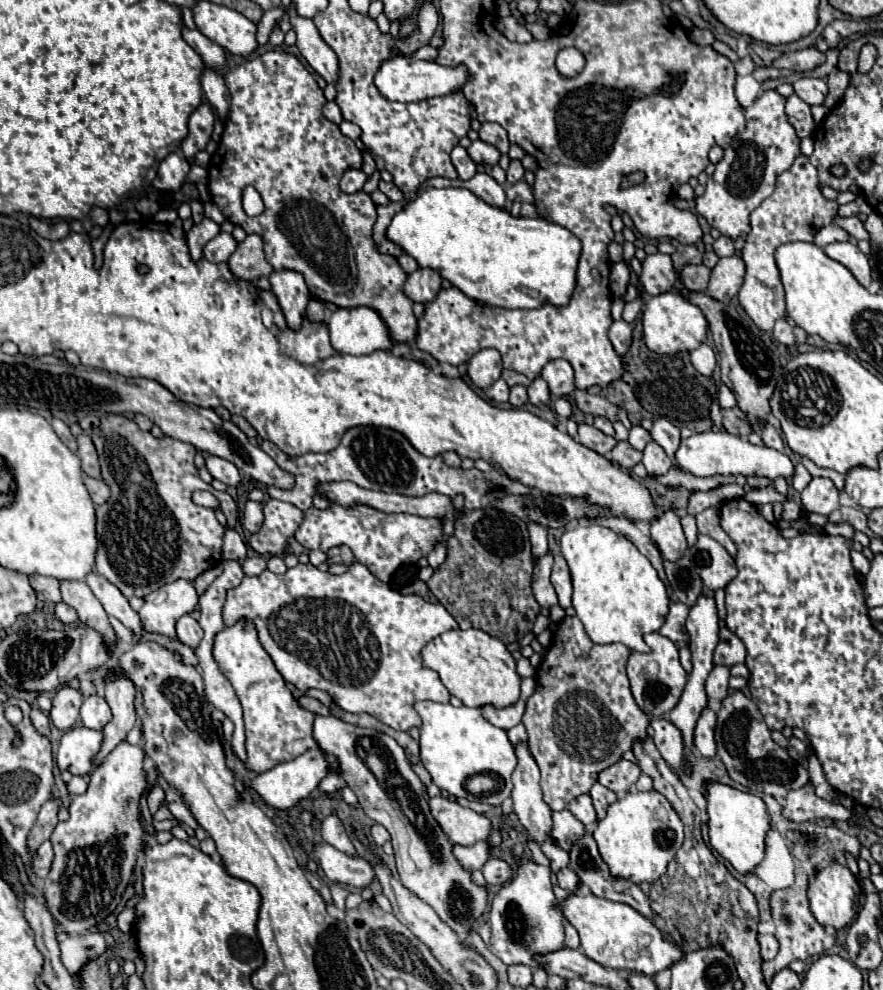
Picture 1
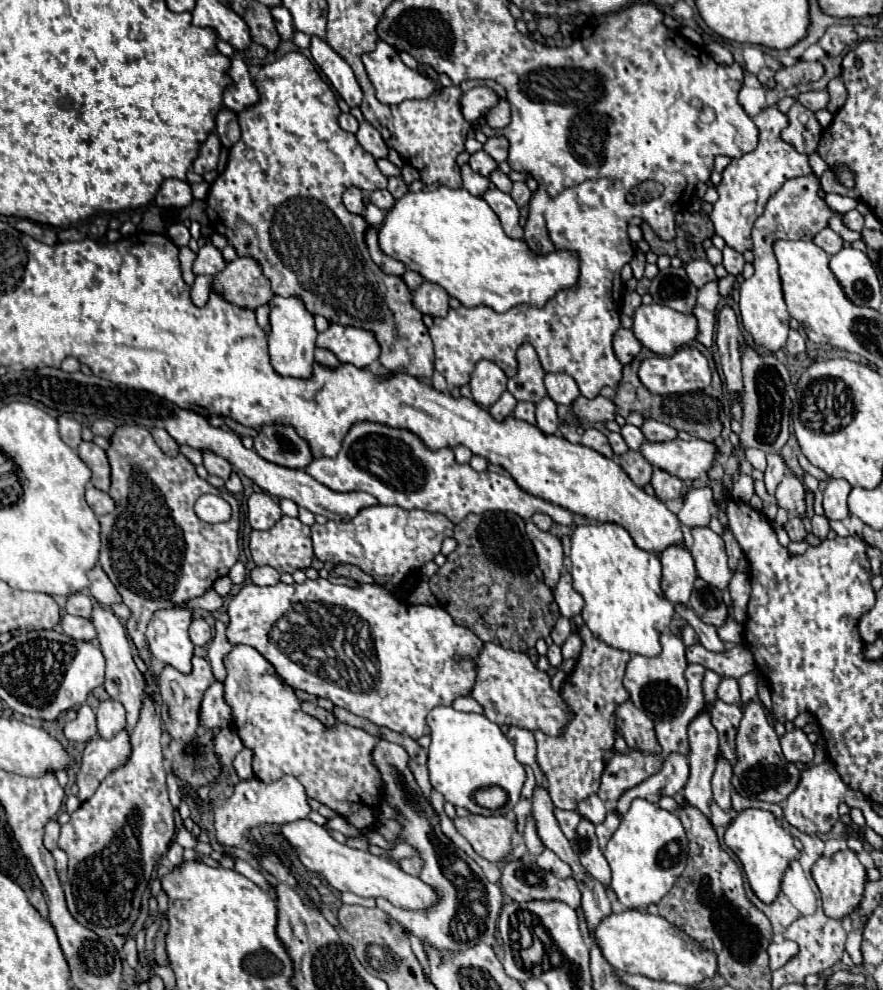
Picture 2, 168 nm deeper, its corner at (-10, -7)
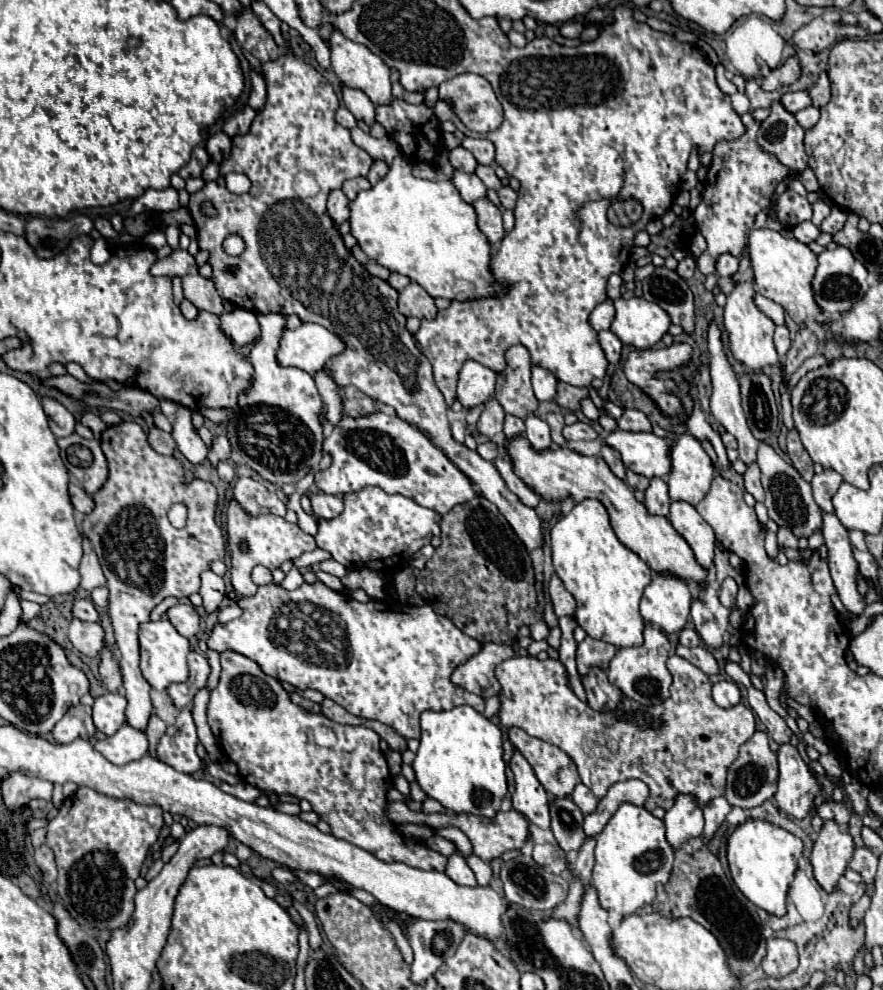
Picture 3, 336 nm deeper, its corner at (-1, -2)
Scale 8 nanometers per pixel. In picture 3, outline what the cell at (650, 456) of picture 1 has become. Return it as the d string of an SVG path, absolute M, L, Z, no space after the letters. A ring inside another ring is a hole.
M652 478L650 488L646 490L644 506L654 516L668 516L670 496L668 496L668 490L666 490L666 482L662 478Z

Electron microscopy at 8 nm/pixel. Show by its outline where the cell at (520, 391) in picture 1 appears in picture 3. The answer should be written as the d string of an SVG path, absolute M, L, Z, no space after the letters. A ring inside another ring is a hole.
M506 416L506 422L504 422L504 438L506 442L518 438L524 434L524 422L520 418L514 418L514 416Z

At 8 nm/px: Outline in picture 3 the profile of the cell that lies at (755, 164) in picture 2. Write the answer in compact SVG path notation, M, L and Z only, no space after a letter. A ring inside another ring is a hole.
M750 112L742 116L742 122L746 132L740 138L722 140L714 146L714 160L706 174L702 202L694 210L698 232L706 238L708 244L708 248L696 260L698 270L704 276L716 272L716 260L720 254L728 252L732 256L742 256L746 246L746 230L752 228L756 214L768 208L776 186L790 172L776 158L770 158L770 154L762 154L762 150L758 150L756 144L758 124L752 120Z

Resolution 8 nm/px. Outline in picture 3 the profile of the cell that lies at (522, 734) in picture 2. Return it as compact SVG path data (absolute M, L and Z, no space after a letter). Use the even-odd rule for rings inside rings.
M518 750L514 752L510 760L510 768L514 772L516 790L512 794L512 808L520 814L524 814L534 826L538 828L550 828L550 814L548 814L548 794L534 778L534 770L530 770L530 764Z

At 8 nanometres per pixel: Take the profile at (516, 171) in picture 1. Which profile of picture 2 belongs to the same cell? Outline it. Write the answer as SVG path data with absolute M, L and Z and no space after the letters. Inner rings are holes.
M517 181L517 183L513 183L511 197L515 199L515 203L517 203L519 207L527 205L527 203L529 203L529 199L531 199L531 191L529 191L527 183L525 183L525 181Z

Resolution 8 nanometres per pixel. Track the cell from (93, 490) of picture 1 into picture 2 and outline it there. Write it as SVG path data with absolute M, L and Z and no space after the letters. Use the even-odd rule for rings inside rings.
M91 483L87 485L87 493L85 493L85 497L87 497L87 503L89 503L89 507L95 511L97 517L115 511L115 501L109 497L109 493L95 489Z

